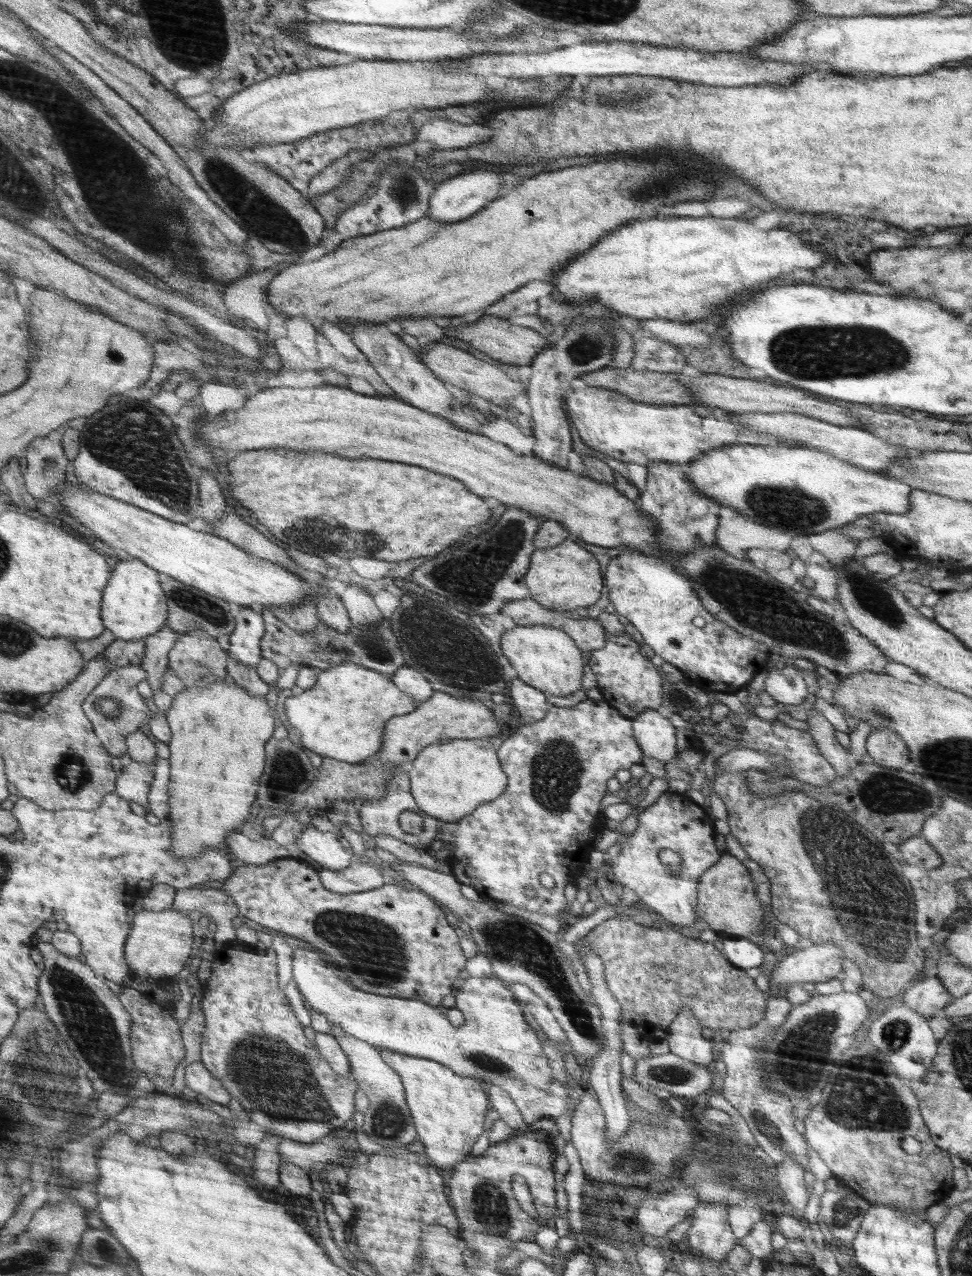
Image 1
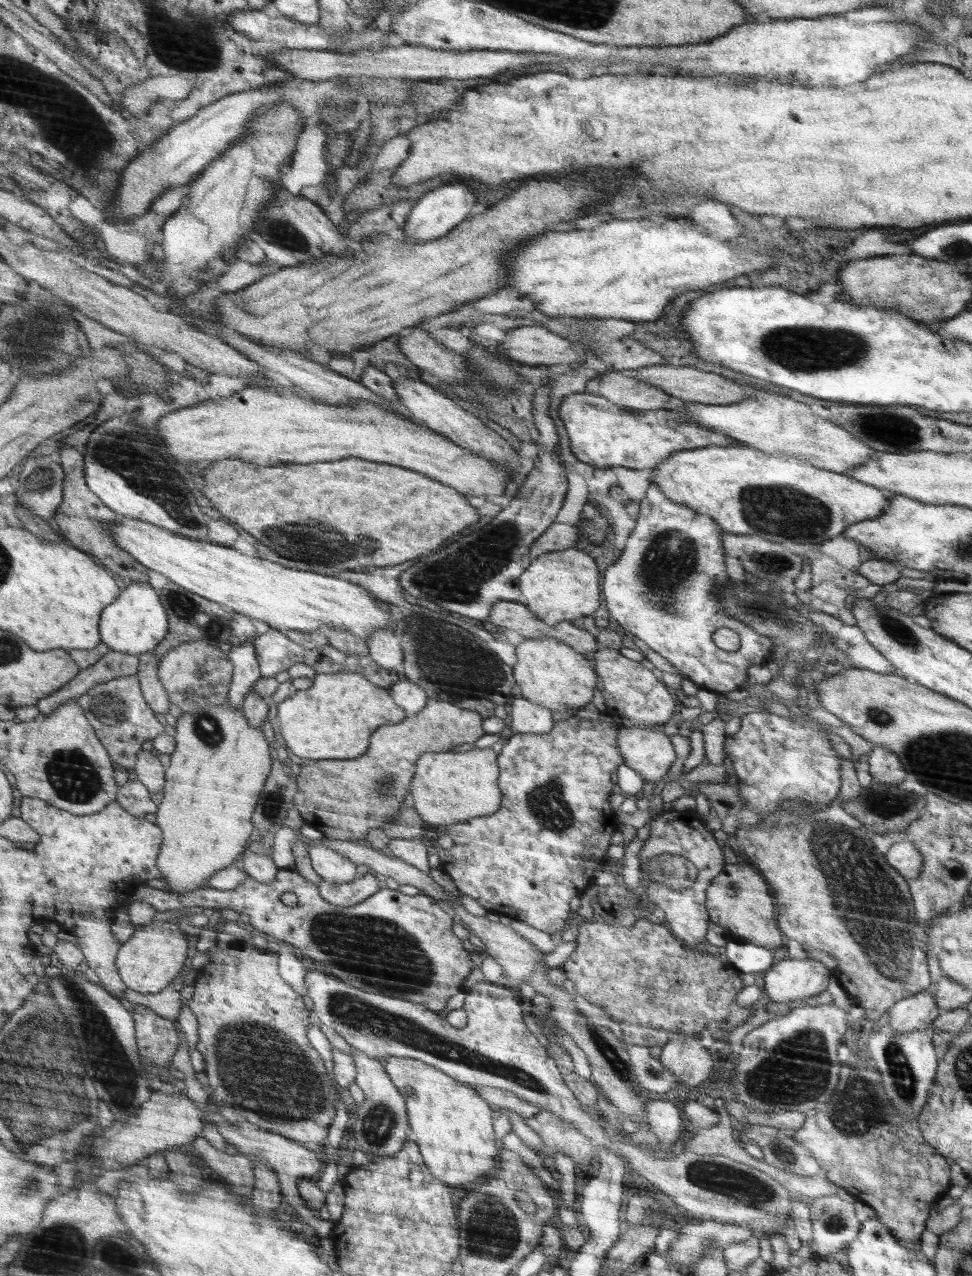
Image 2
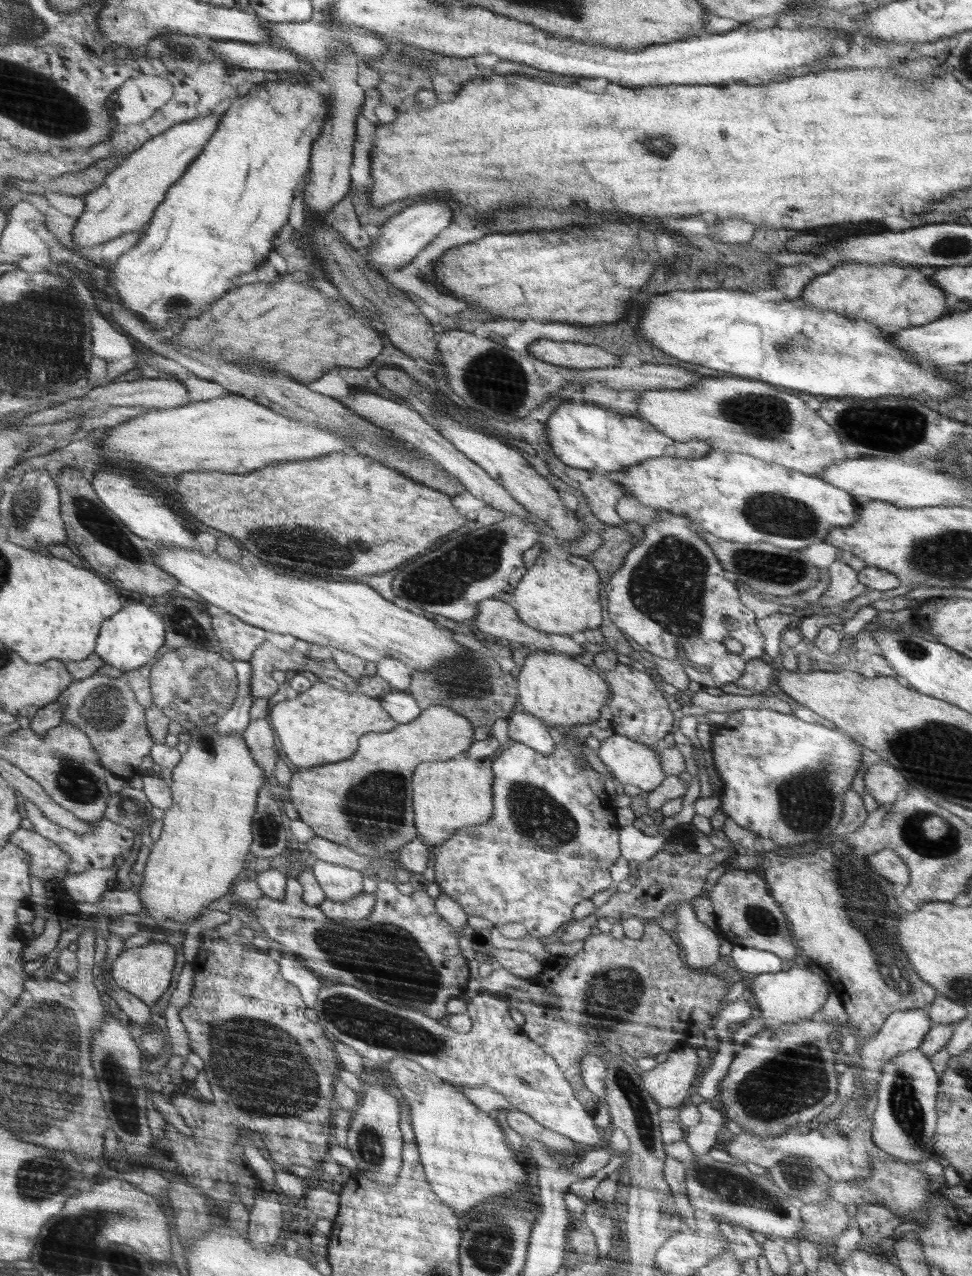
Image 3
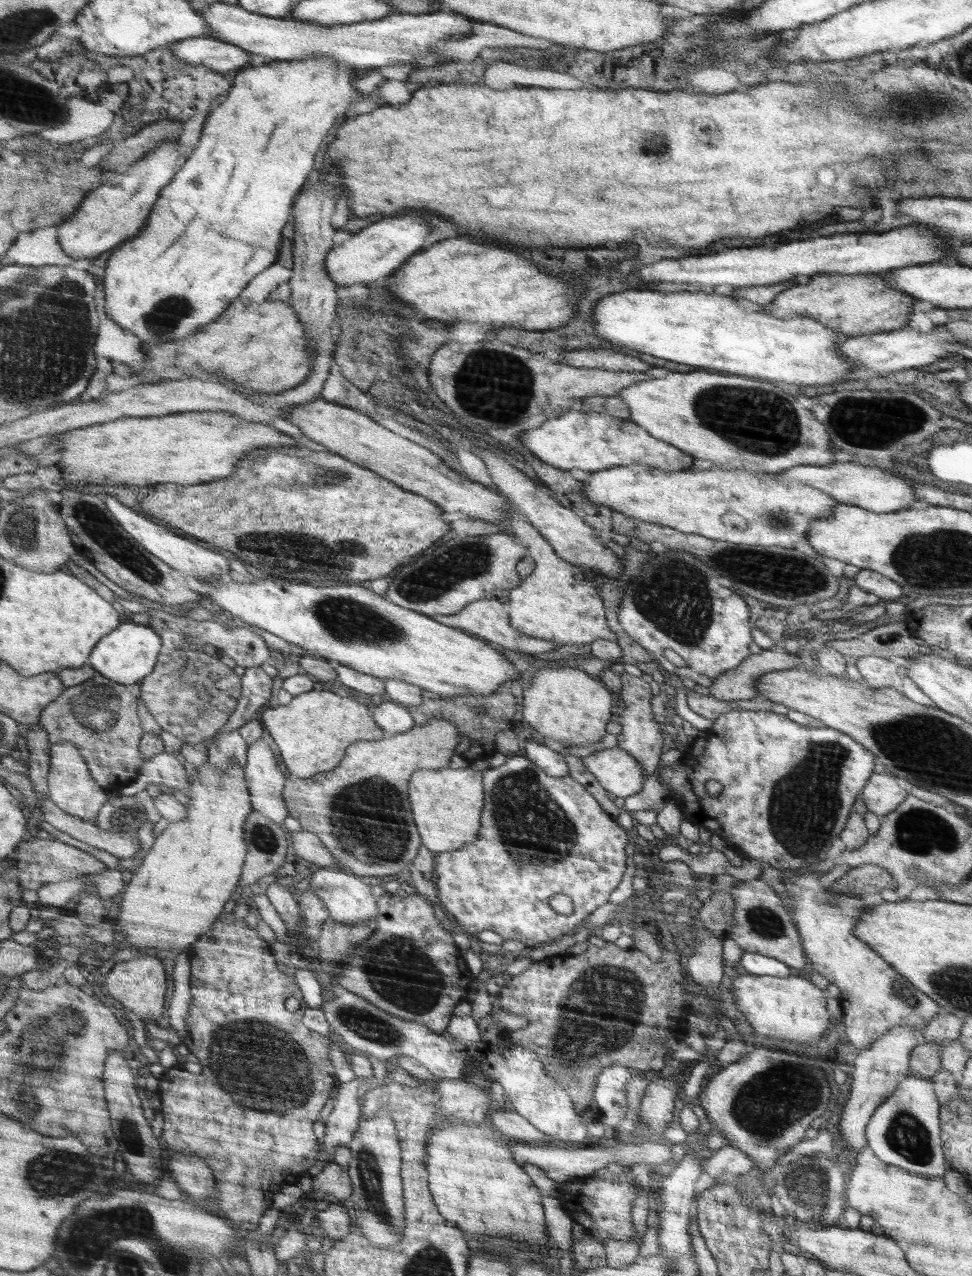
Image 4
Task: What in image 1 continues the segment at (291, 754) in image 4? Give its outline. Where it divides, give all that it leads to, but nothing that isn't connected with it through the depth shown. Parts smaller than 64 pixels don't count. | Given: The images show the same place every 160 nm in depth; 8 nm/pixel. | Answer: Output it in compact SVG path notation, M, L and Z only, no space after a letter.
M343 662L322 671L316 686L309 688L308 691L297 691L294 696L284 701L282 708L287 718L286 722L300 733L302 746L316 752L318 760L320 756L326 755L352 764L366 761L380 751L385 741L385 727L389 720L412 712L416 706L413 696L402 691L391 677L359 664Z

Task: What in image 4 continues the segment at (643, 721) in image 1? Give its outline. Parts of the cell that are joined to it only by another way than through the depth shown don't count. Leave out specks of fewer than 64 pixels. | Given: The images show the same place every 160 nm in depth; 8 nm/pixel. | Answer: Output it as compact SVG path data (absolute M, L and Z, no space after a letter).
M616 746L582 759L586 768L596 776L600 786L607 792L625 799L642 790L644 767L628 749Z

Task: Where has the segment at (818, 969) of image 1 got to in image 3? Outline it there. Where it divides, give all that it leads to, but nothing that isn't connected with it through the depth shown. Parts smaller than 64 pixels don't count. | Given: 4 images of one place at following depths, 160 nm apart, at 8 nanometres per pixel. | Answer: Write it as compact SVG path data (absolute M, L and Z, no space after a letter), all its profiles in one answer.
M795 966L787 972L762 973L756 975L753 980L747 980L747 983L767 1027L799 1024L799 1022L810 1020L816 1017L817 1012L827 1003L828 986L826 982L819 975L812 974L810 970L802 970L802 966Z

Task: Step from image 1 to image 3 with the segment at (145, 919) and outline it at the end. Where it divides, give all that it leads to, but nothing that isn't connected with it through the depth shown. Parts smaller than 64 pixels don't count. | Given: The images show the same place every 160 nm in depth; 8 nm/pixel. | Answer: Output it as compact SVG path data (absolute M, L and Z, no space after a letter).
M165 939L156 942L148 942L145 946L134 949L126 949L112 964L111 976L118 987L134 994L138 999L152 1007L170 986L172 978L172 966L176 960L176 950Z

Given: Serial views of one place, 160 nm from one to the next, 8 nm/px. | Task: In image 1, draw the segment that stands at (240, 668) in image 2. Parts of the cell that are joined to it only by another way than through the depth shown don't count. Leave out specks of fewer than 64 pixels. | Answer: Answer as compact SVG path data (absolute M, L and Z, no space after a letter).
M241 606L240 613L235 617L235 629L234 632L229 636L230 647L226 651L228 656L231 656L238 662L249 664L250 666L256 667L261 659L261 648L260 641L265 631L265 622L263 616L256 613L250 606Z

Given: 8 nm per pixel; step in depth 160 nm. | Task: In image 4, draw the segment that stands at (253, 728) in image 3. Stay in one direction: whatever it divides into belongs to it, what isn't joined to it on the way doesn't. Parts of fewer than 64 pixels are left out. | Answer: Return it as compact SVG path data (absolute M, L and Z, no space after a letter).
M264 739L247 747L244 769L253 810L283 826L284 819L290 815L282 794L287 778L277 767L274 753Z

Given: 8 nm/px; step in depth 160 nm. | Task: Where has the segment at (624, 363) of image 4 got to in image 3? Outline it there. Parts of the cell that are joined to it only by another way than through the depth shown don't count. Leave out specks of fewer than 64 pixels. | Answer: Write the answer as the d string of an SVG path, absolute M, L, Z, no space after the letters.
M536 338L529 345L529 354L559 367L589 369L622 366L622 360L614 353L596 345L579 342Z

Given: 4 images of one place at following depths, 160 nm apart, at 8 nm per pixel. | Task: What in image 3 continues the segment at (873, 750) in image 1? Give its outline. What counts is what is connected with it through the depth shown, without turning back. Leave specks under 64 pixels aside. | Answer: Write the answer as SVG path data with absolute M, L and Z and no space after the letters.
M880 759L876 761L865 778L865 790L879 803L879 806L889 806L896 801L896 796L905 790L909 784L889 762Z

